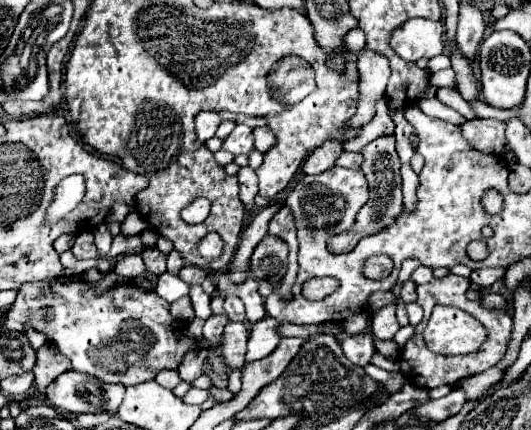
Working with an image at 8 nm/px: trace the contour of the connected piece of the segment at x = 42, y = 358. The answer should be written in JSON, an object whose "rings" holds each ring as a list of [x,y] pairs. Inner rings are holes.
{"rings":[[[45,343],[43,347],[37,349],[37,363],[33,367],[33,375],[35,375],[35,387],[39,389],[39,395],[21,401],[21,409],[27,409],[27,407],[31,407],[35,403],[41,403],[45,387],[53,379],[57,379],[57,375],[65,373],[71,367],[69,359],[63,353],[57,353],[57,351],[59,349],[55,345],[51,345],[51,343]]]}

